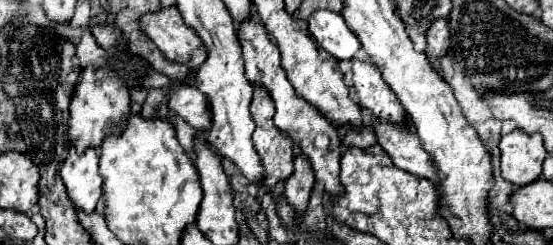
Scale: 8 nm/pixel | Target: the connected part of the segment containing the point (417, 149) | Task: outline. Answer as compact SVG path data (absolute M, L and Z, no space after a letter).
M375 122L375 134L385 152L391 154L393 164L415 176L437 182L437 168L429 152L425 152L417 134L409 132L405 126L391 122Z

